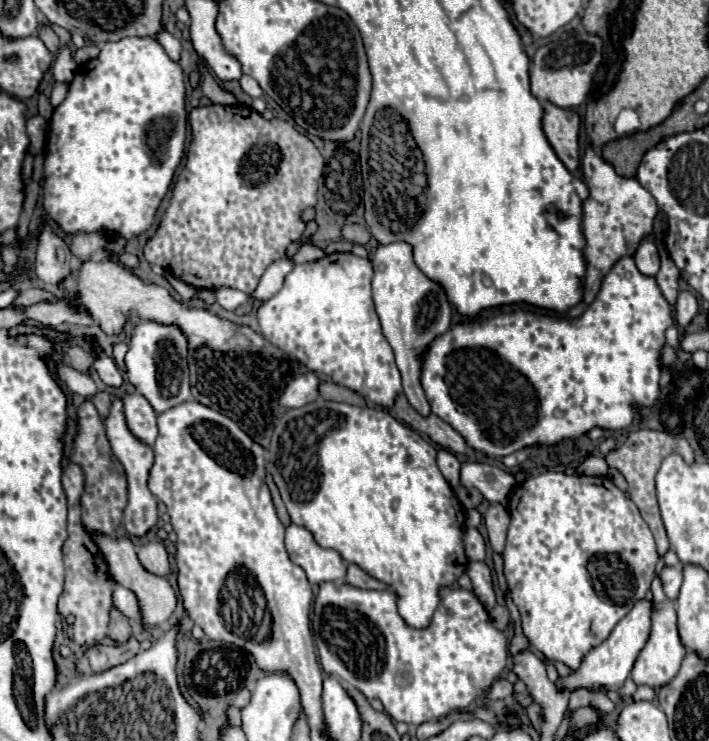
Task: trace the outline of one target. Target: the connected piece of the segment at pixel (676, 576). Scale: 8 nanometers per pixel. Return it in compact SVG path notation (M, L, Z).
M664 566L660 578L662 578L664 594L666 594L670 600L676 600L676 598L678 598L678 590L680 590L680 586L682 586L682 570L680 570L680 568L674 568L674 566Z

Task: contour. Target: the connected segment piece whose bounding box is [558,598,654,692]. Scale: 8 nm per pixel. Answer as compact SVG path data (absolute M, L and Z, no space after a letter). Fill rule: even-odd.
M638 600L636 606L618 622L618 626L612 630L612 634L608 636L608 640L604 640L600 646L596 646L594 650L590 650L586 654L586 658L582 660L582 666L572 672L568 678L560 678L558 686L574 690L574 688L588 688L590 692L600 690L602 686L610 688L610 690L618 690L624 680L630 676L632 666L636 656L640 654L640 650L644 648L648 636L650 636L650 616L654 610L654 602L652 600Z

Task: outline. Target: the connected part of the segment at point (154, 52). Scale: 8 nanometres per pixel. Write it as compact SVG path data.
M122 38L118 42L106 42L100 50L100 54L82 64L76 74L74 80L70 82L70 92L64 98L64 102L54 108L54 114L50 118L50 136L48 136L48 144L46 144L46 158L44 158L44 196L42 196L42 206L48 214L48 218L52 218L66 234L74 236L76 232L106 232L108 236L122 236L126 240L136 238L140 234L144 234L154 218L156 218L156 210L162 202L162 198L166 196L174 172L184 156L184 146L186 146L186 126L188 126L188 112L186 112L186 86L184 86L184 70L178 62L174 62L164 48L160 46L160 42L156 38Z

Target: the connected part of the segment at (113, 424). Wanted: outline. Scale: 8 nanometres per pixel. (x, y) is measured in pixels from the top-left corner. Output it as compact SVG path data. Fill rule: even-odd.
M118 396L112 400L112 406L110 406L110 412L104 420L104 426L106 426L106 438L112 446L112 452L122 462L122 466L126 470L126 478L128 478L128 504L126 504L126 510L124 510L124 526L126 526L130 536L142 536L158 520L156 498L148 490L148 472L154 464L154 452L148 444L144 444L142 440L136 440L136 436L132 436L132 432L128 430L126 418L124 418L124 404Z

